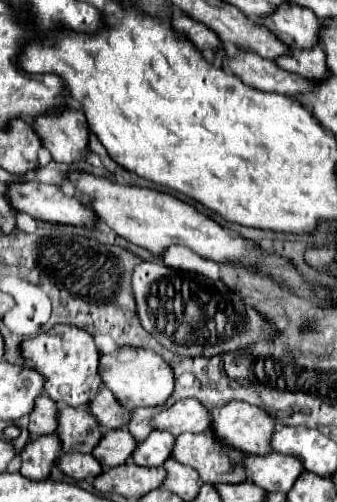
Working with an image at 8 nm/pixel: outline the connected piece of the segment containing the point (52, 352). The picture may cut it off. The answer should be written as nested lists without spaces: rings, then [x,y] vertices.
[[[59,324],[53,326],[49,332],[23,340],[21,356],[25,358],[25,362],[31,362],[33,370],[37,370],[45,378],[43,392],[53,402],[63,402],[67,406],[85,406],[91,402],[101,386],[101,376],[97,372],[99,352],[95,348],[93,336],[77,326]]]

